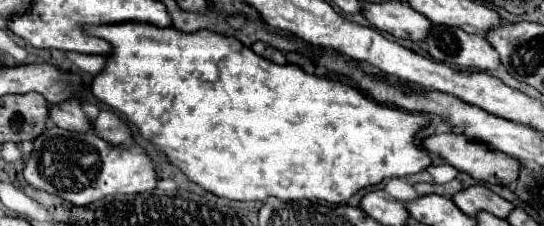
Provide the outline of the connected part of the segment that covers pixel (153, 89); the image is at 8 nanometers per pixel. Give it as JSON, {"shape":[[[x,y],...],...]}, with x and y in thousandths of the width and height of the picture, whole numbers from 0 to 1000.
{"shape":[[[226,93],[226,102],[208,102],[208,111],[171,111],[156,128],[164,155],[186,164],[197,190],[204,190],[208,235],[197,252],[197,288],[193,305],[171,350],[167,376],[167,412],[197,456],[200,473],[215,482],[219,500],[226,500],[233,518],[237,544],[244,544],[256,588],[274,615],[281,642],[289,642],[311,704],[314,721],[322,721],[351,801],[366,810],[373,836],[381,836],[384,854],[399,863],[399,872],[414,872],[425,889],[487,889],[494,872],[509,872],[520,889],[546,889],[546,881],[586,881],[586,889],[601,889],[601,898],[638,898],[656,845],[693,819],[704,792],[719,792],[719,783],[744,783],[744,774],[759,774],[770,757],[781,757],[796,712],[789,695],[789,677],[770,650],[763,633],[763,588],[770,588],[774,571],[781,571],[792,535],[785,509],[774,500],[752,500],[730,473],[715,473],[715,465],[700,465],[689,456],[686,438],[675,438],[656,385],[619,358],[619,350],[605,350],[605,341],[583,341],[583,332],[568,332],[561,323],[550,288],[509,288],[494,261],[476,252],[472,235],[465,235],[458,208],[443,199],[439,173],[425,164],[425,155],[403,155],[392,137],[362,137],[362,146],[336,146],[322,119],[285,119],[278,102],[259,102],[259,93]]]}

